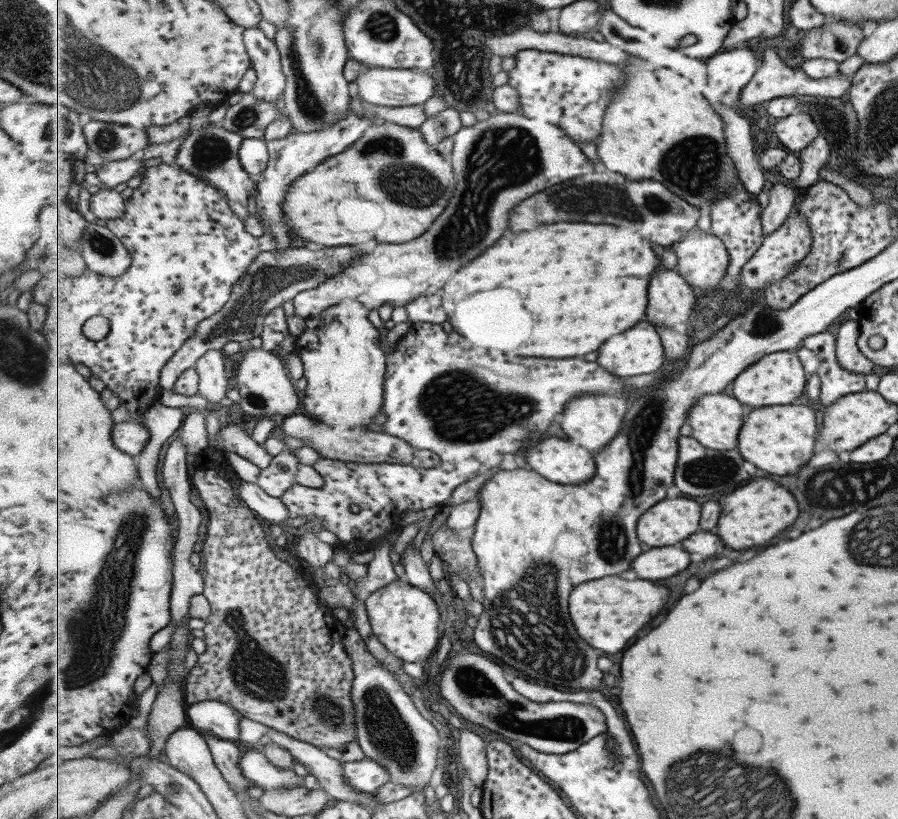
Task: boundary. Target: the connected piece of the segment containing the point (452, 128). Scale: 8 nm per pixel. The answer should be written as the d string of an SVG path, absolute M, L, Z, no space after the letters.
M447 108L437 116L428 117L420 126L423 136L431 145L443 142L445 138L451 138L463 128L461 124L461 114L457 109Z

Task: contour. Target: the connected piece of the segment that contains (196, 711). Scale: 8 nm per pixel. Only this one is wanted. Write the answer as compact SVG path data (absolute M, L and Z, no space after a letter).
M205 700L188 705L189 724L200 732L208 732L218 738L239 743L242 713L219 700Z

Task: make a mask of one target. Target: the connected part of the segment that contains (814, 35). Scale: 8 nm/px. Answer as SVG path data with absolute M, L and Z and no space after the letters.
M824 22L822 26L806 32L800 54L809 60L822 58L840 63L858 52L863 38L863 32L857 25Z

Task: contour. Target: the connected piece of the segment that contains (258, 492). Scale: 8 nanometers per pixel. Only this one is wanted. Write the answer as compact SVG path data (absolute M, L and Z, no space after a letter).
M239 480L237 492L243 503L247 503L265 521L286 529L286 524L291 520L289 507L283 503L283 499L271 496L259 486L258 483Z

